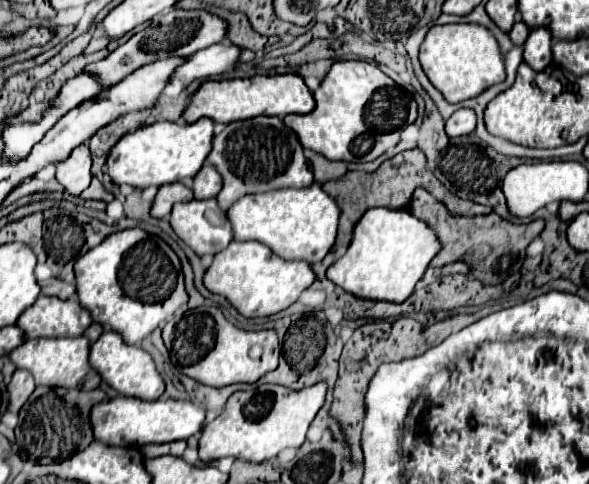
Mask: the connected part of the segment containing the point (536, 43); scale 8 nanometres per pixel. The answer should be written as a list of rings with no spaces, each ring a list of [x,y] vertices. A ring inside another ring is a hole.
[[[533,28],[527,42],[523,44],[523,48],[525,48],[523,58],[535,72],[545,70],[553,62],[551,42],[553,42],[553,38],[547,28]]]

